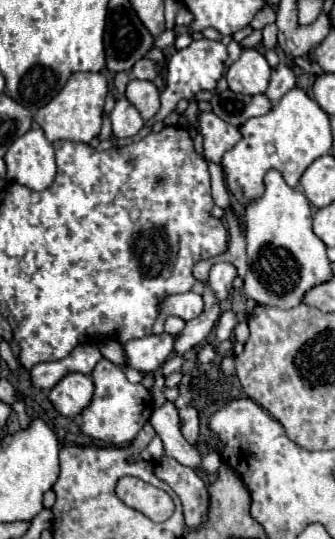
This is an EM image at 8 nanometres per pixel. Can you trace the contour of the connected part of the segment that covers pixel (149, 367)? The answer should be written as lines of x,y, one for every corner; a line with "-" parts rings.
148,335
144,339
130,339
122,343
126,367
132,367
142,373
154,373
172,353
174,337
172,335

